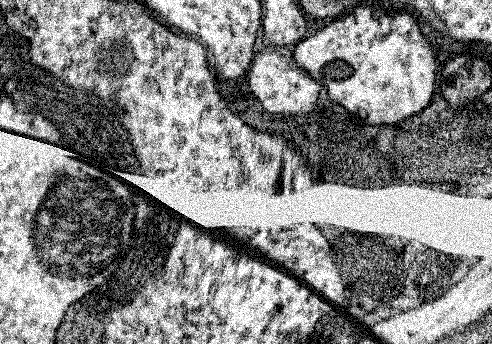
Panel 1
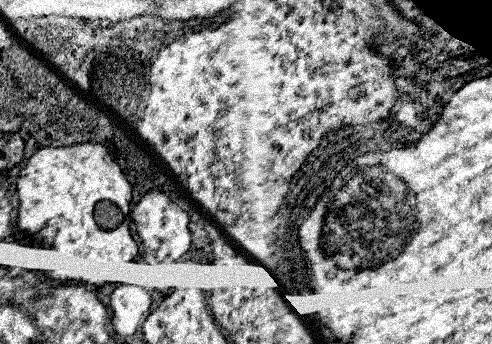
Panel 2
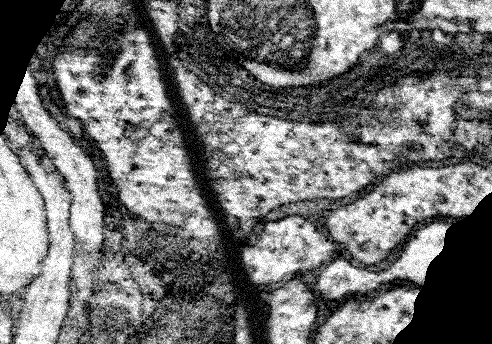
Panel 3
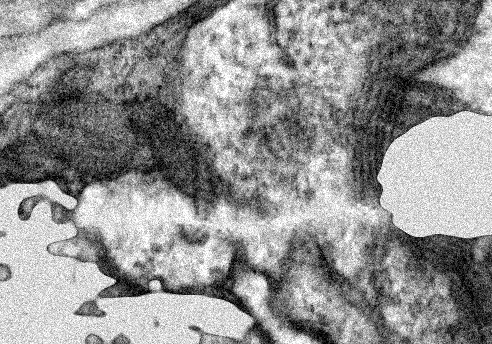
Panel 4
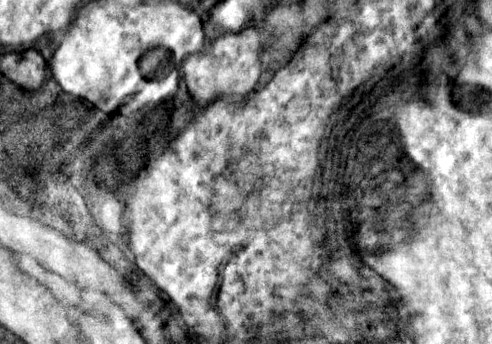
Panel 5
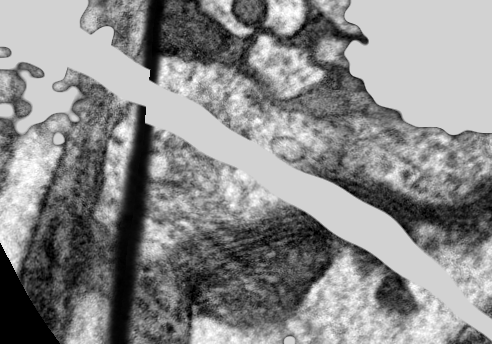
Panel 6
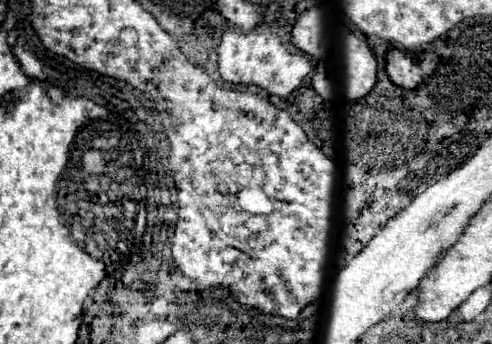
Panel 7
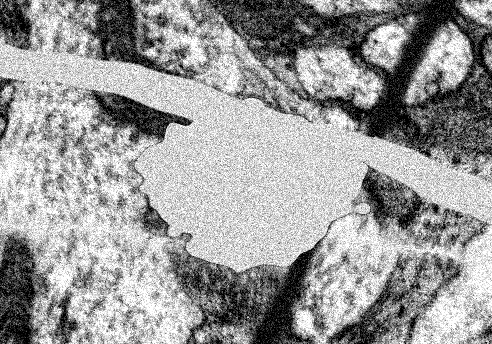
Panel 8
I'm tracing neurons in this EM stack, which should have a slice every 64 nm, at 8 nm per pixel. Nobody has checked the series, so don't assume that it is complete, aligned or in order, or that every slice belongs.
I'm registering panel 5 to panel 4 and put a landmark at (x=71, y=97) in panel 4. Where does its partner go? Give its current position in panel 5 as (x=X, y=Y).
(x=33, y=174)

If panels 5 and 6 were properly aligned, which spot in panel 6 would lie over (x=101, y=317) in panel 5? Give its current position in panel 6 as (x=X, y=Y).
(x=44, y=142)

